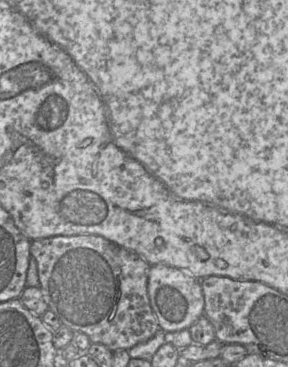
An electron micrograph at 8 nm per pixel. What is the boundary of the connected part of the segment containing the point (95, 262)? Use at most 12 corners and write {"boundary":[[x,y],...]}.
{"boundary":[[97,234],[31,241],[62,325],[111,351],[150,339],[150,264]]}

